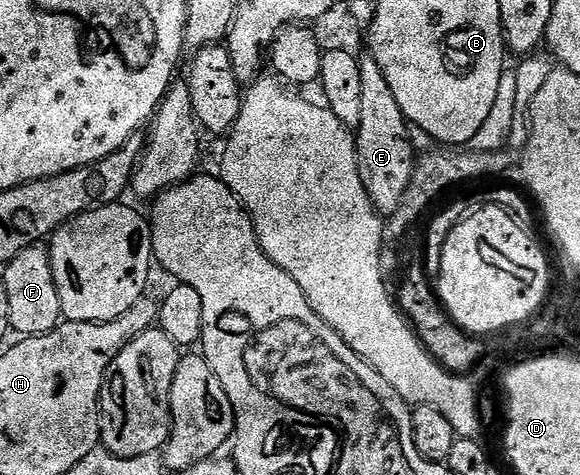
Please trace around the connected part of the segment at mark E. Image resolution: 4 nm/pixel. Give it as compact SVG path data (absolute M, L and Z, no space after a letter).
M368 53L362 54L360 61L359 78L363 94L361 120L355 128L357 168L363 189L367 189L367 197L373 203L373 210L382 217L388 217L401 207L413 180L415 148L409 140L410 124L399 109L399 101L395 101L395 93L391 93L391 85L387 85L383 69L379 69L377 62Z

